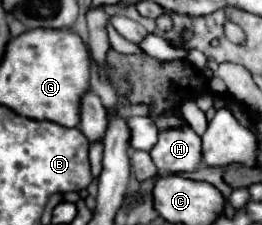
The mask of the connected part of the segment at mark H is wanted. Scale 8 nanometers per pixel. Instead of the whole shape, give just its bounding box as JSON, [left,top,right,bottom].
[151,127,203,173]

